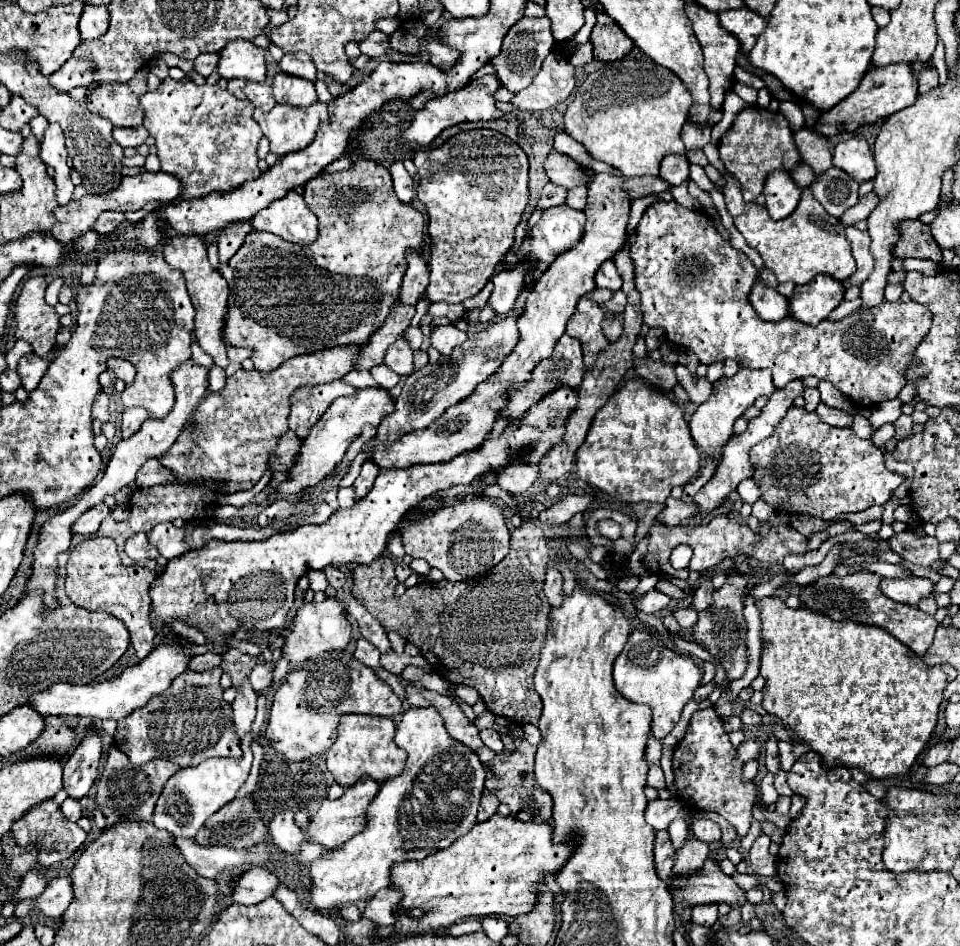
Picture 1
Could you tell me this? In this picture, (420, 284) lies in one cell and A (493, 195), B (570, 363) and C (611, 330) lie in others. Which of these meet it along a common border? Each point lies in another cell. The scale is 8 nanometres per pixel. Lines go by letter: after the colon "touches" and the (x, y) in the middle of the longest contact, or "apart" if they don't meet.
A: touches (428, 276)
B: apart
C: apart

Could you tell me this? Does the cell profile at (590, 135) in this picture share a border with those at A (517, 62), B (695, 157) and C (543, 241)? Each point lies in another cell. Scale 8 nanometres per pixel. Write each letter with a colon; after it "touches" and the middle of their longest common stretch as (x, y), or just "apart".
A: apart
B: touches (680, 136)
C: apart

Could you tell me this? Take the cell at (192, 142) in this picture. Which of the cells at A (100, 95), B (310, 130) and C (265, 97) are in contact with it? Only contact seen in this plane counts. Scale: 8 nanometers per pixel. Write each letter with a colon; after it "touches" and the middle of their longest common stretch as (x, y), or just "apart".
A: touches (141, 106)
B: touches (256, 122)
C: touches (250, 102)

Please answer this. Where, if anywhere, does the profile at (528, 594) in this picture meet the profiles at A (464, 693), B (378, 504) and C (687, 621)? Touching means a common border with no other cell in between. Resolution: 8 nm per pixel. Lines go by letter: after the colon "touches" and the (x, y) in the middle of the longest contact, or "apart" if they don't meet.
A: touches (470, 687)
B: touches (372, 561)
C: apart

